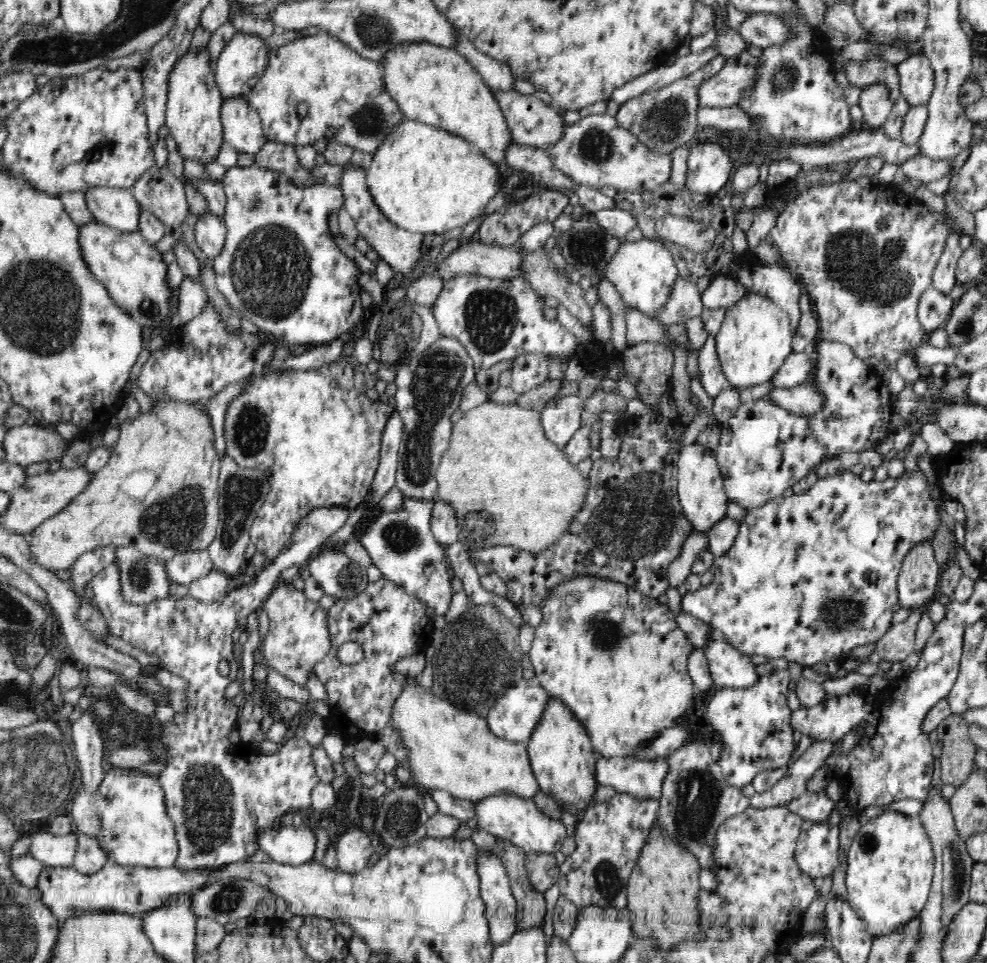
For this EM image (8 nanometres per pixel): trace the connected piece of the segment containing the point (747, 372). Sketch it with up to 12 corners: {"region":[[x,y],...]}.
{"region":[[748,291],[715,335],[730,387],[768,382],[792,353],[785,310]]}

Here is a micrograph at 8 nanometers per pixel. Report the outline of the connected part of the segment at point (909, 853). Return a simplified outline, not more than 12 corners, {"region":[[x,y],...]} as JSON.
{"region":[[888,812],[849,847],[848,903],[875,937],[922,912],[934,851]]}

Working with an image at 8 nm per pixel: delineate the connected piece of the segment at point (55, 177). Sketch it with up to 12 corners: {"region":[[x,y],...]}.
{"region":[[136,69],[54,77],[3,166],[54,198],[156,165]]}

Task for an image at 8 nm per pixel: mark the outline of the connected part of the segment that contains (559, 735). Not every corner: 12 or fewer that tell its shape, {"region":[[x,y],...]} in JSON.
{"region":[[549,696],[527,743],[539,790],[575,815],[596,788],[585,727]]}

